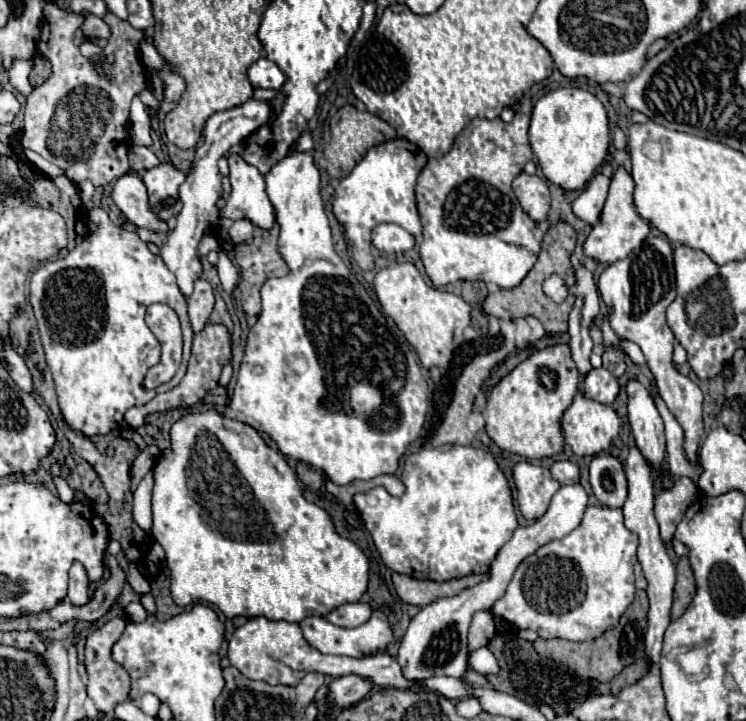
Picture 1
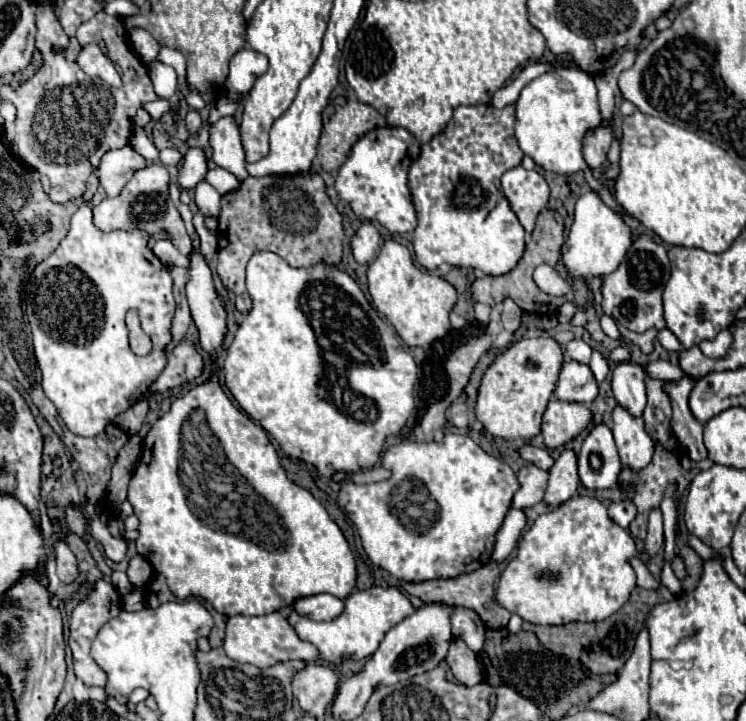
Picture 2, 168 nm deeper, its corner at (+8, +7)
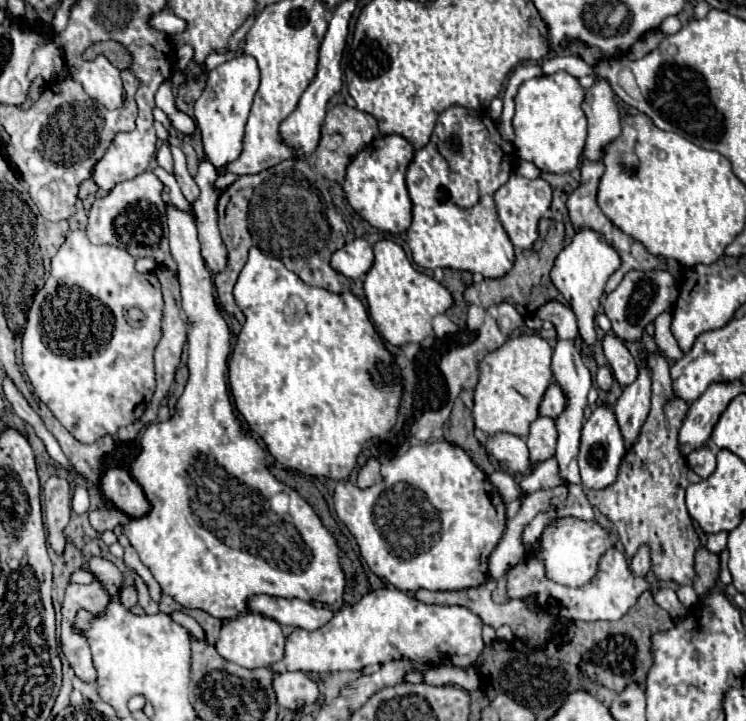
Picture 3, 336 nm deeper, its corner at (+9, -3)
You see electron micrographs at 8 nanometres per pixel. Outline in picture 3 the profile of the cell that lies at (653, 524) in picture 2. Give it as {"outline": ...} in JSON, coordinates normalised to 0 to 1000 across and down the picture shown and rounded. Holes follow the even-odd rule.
{"outline":[[[863,755],[855,760],[855,766],[850,768],[850,774],[845,777],[845,791],[853,796],[853,799],[866,799],[869,791],[871,791],[871,760]]]}

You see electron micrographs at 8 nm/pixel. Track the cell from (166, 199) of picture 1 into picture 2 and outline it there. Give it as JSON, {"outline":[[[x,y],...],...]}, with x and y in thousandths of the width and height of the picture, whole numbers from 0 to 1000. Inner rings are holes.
{"outline":[[[208,225],[194,230],[192,236],[184,236],[181,244],[168,255],[168,261],[162,264],[160,272],[154,275],[141,275],[135,283],[130,283],[125,288],[125,311],[135,319],[135,322],[151,322],[151,319],[192,319],[200,327],[221,319],[229,327],[232,341],[243,350],[243,352],[253,352],[256,347],[256,330],[248,319],[248,311],[243,305],[240,291],[235,288],[235,283],[227,275],[227,239],[218,227]]]}

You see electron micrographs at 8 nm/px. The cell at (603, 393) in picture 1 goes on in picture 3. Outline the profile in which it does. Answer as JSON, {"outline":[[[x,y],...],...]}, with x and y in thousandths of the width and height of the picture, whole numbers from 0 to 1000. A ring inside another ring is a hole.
{"outline":[[[740,530],[724,560],[724,577],[748,580],[753,574],[753,566],[759,566],[759,546],[753,544],[753,538],[748,538],[748,530]]]}

